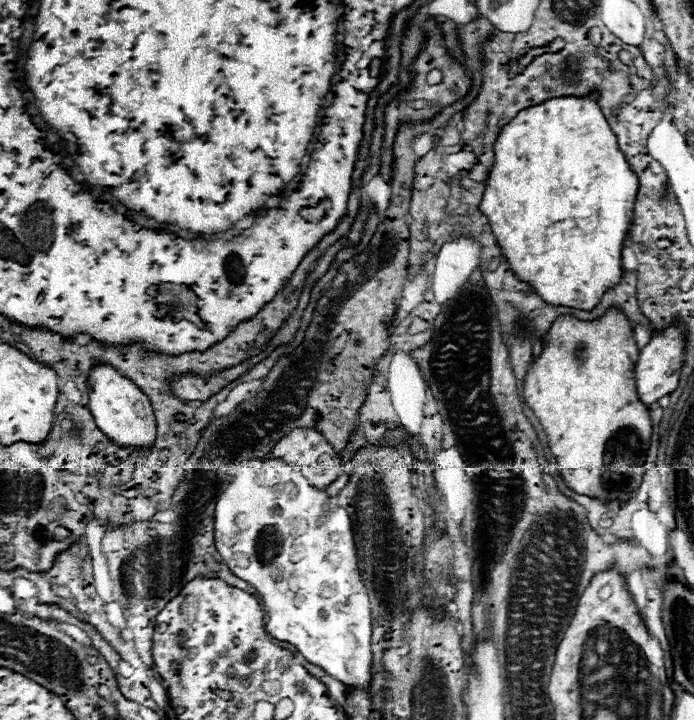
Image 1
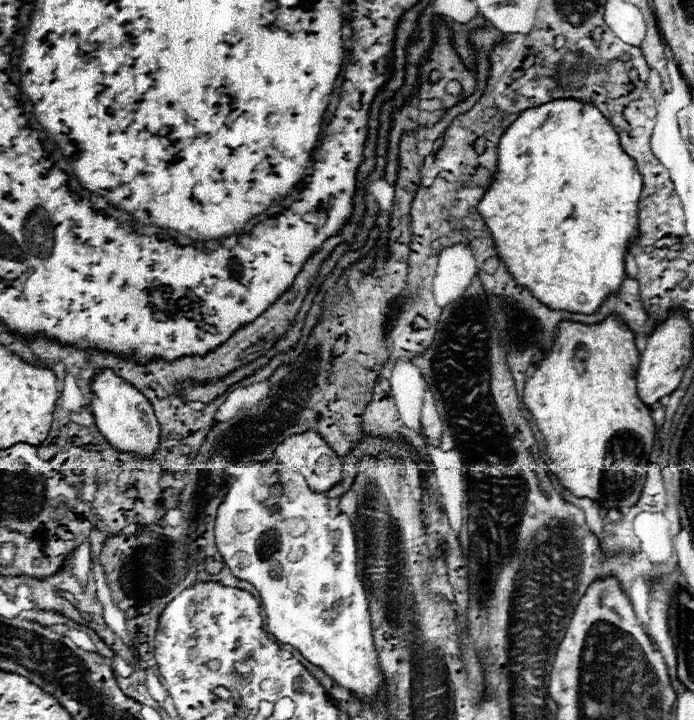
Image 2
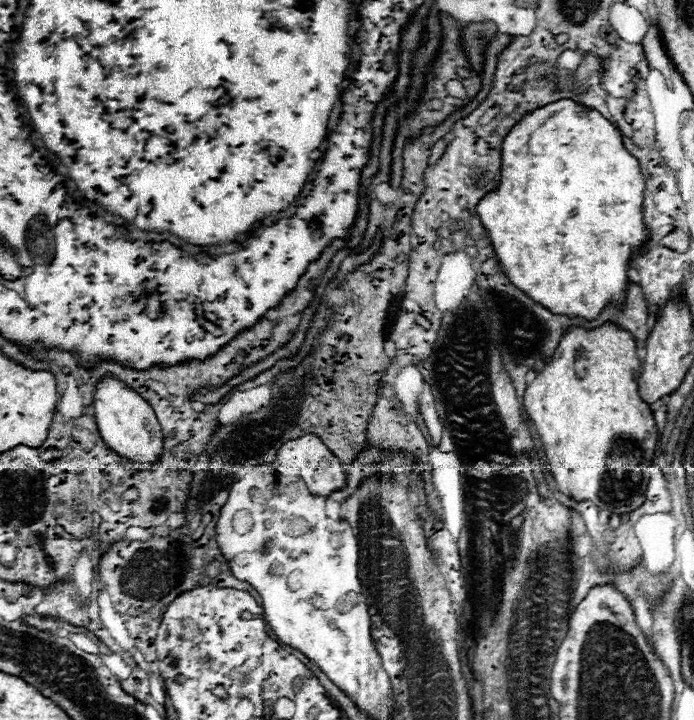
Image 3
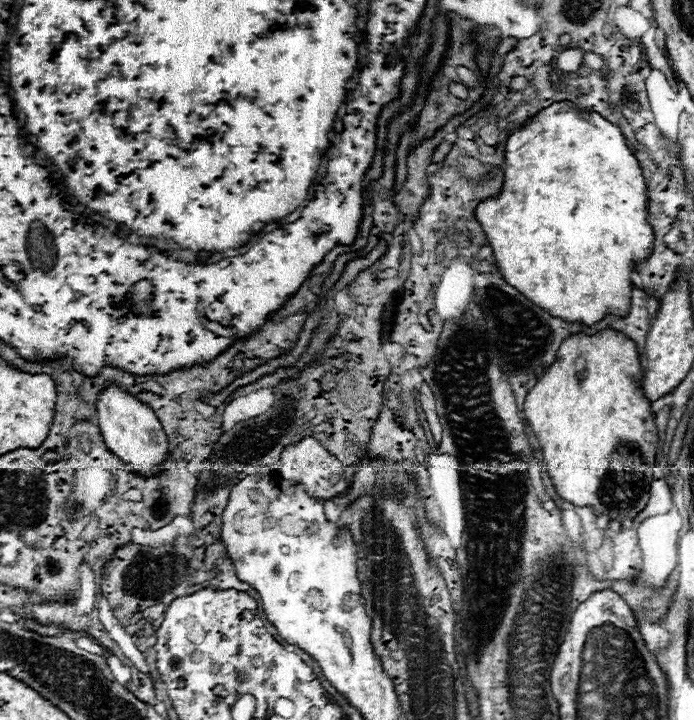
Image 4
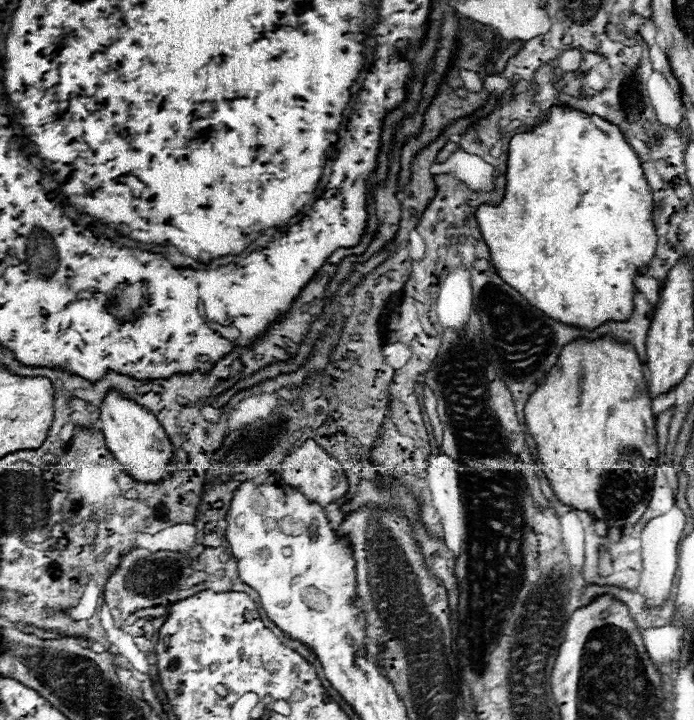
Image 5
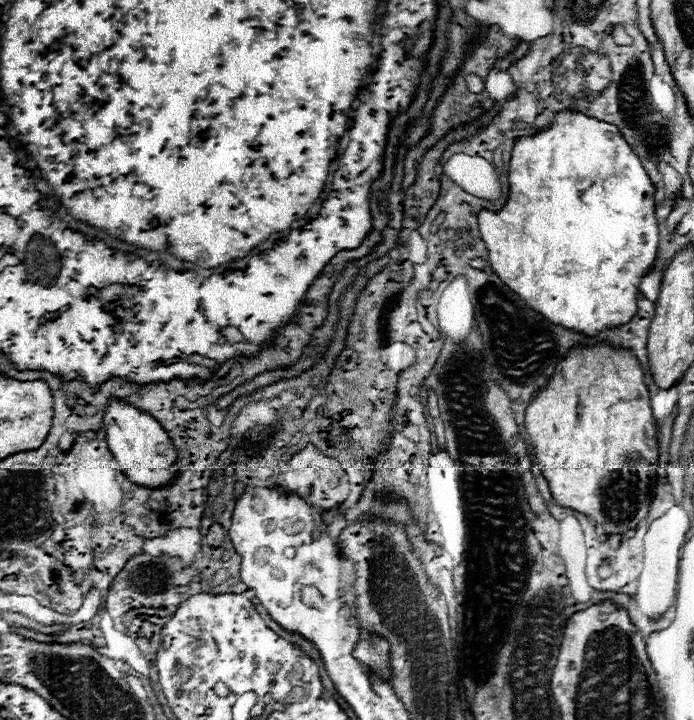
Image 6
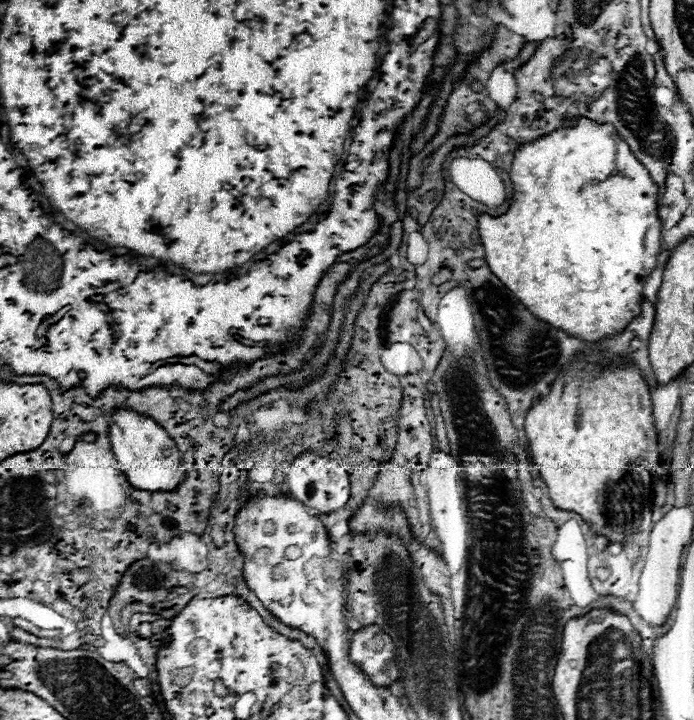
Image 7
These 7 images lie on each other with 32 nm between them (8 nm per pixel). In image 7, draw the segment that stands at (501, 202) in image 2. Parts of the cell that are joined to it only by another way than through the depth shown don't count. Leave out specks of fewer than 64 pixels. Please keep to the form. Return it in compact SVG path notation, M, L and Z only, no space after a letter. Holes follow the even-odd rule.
M578 118L574 128L556 128L550 134L540 136L534 142L526 142L518 146L514 152L514 160L510 166L510 182L512 182L512 202L508 210L500 216L480 214L478 216L478 230L480 238L486 250L486 262L490 270L526 304L526 308L538 316L540 320L546 320L554 328L562 328L564 332L578 336L586 342L596 342L608 334L618 334L626 324L632 322L634 316L640 314L640 300L642 300L642 284L646 276L656 268L656 258L660 252L660 218L658 218L658 186L652 182L646 168L638 162L638 158L632 154L630 146L618 136L616 128L612 124L596 124L588 118Z

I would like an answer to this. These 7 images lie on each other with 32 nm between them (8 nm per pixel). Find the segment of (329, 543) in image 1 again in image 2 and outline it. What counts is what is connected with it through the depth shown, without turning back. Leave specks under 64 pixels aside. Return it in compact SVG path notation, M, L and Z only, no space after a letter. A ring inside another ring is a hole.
M266 462L240 466L236 480L218 506L214 532L216 548L230 572L258 590L268 632L276 640L292 644L308 662L320 666L338 684L372 702L382 672L372 642L370 606L358 576L358 550L348 516L330 516L326 494L310 490L298 472L288 472L278 462Z

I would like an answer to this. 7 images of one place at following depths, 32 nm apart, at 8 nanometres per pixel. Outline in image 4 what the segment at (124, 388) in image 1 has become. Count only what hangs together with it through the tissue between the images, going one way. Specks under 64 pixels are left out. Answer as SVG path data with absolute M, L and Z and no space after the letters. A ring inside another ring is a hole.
M108 384L96 400L96 418L106 446L134 472L154 474L162 468L168 454L166 434L162 432L162 426L152 408L140 402L134 394L122 390L118 384Z

